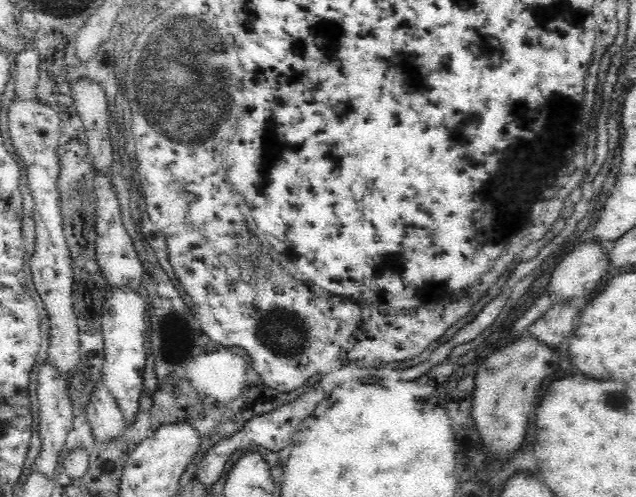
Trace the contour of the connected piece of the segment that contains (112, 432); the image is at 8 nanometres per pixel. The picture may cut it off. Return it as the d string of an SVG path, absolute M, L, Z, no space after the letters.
M99 381L93 388L87 407L87 420L95 440L108 442L119 437L127 427L123 412L113 394Z

